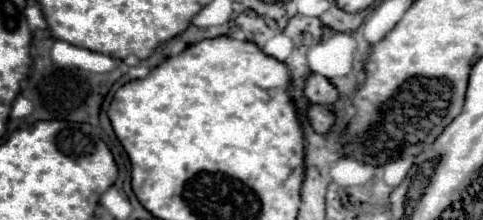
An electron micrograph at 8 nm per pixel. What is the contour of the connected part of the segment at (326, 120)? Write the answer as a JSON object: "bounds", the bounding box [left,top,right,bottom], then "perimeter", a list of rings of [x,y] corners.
{"bounds":[306,104,334,134],"perimeter":[[[310,104],[306,116],[308,116],[310,126],[318,134],[326,134],[332,128],[332,124],[334,124],[334,114],[326,106],[322,106],[322,104]]]}

